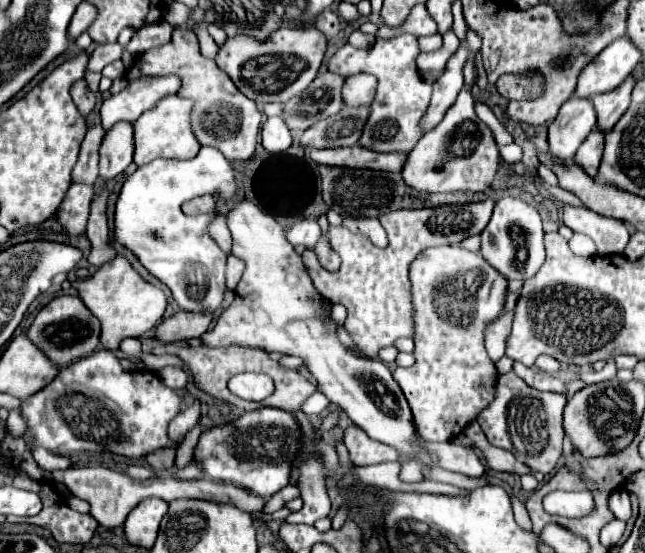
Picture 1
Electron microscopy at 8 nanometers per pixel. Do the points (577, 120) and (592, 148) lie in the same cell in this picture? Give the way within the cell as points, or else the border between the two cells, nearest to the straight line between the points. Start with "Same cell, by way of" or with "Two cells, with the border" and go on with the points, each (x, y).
Two cells, with the border (574, 161), (575, 154), (580, 145), (596, 128)

